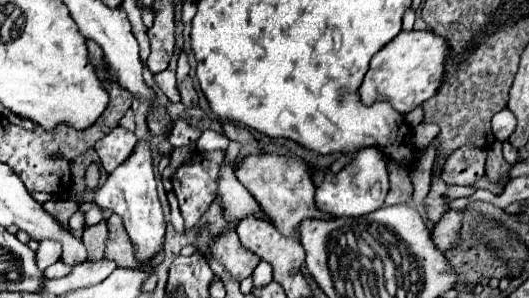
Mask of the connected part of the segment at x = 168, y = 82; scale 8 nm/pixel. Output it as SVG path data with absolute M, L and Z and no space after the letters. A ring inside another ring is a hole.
M177 51L173 53L173 57L171 57L171 63L169 63L169 69L165 69L163 73L159 73L159 75L154 75L155 82L158 85L159 89L167 97L169 97L169 101L179 101L179 91L177 91L177 85L175 85L175 69L177 69Z

